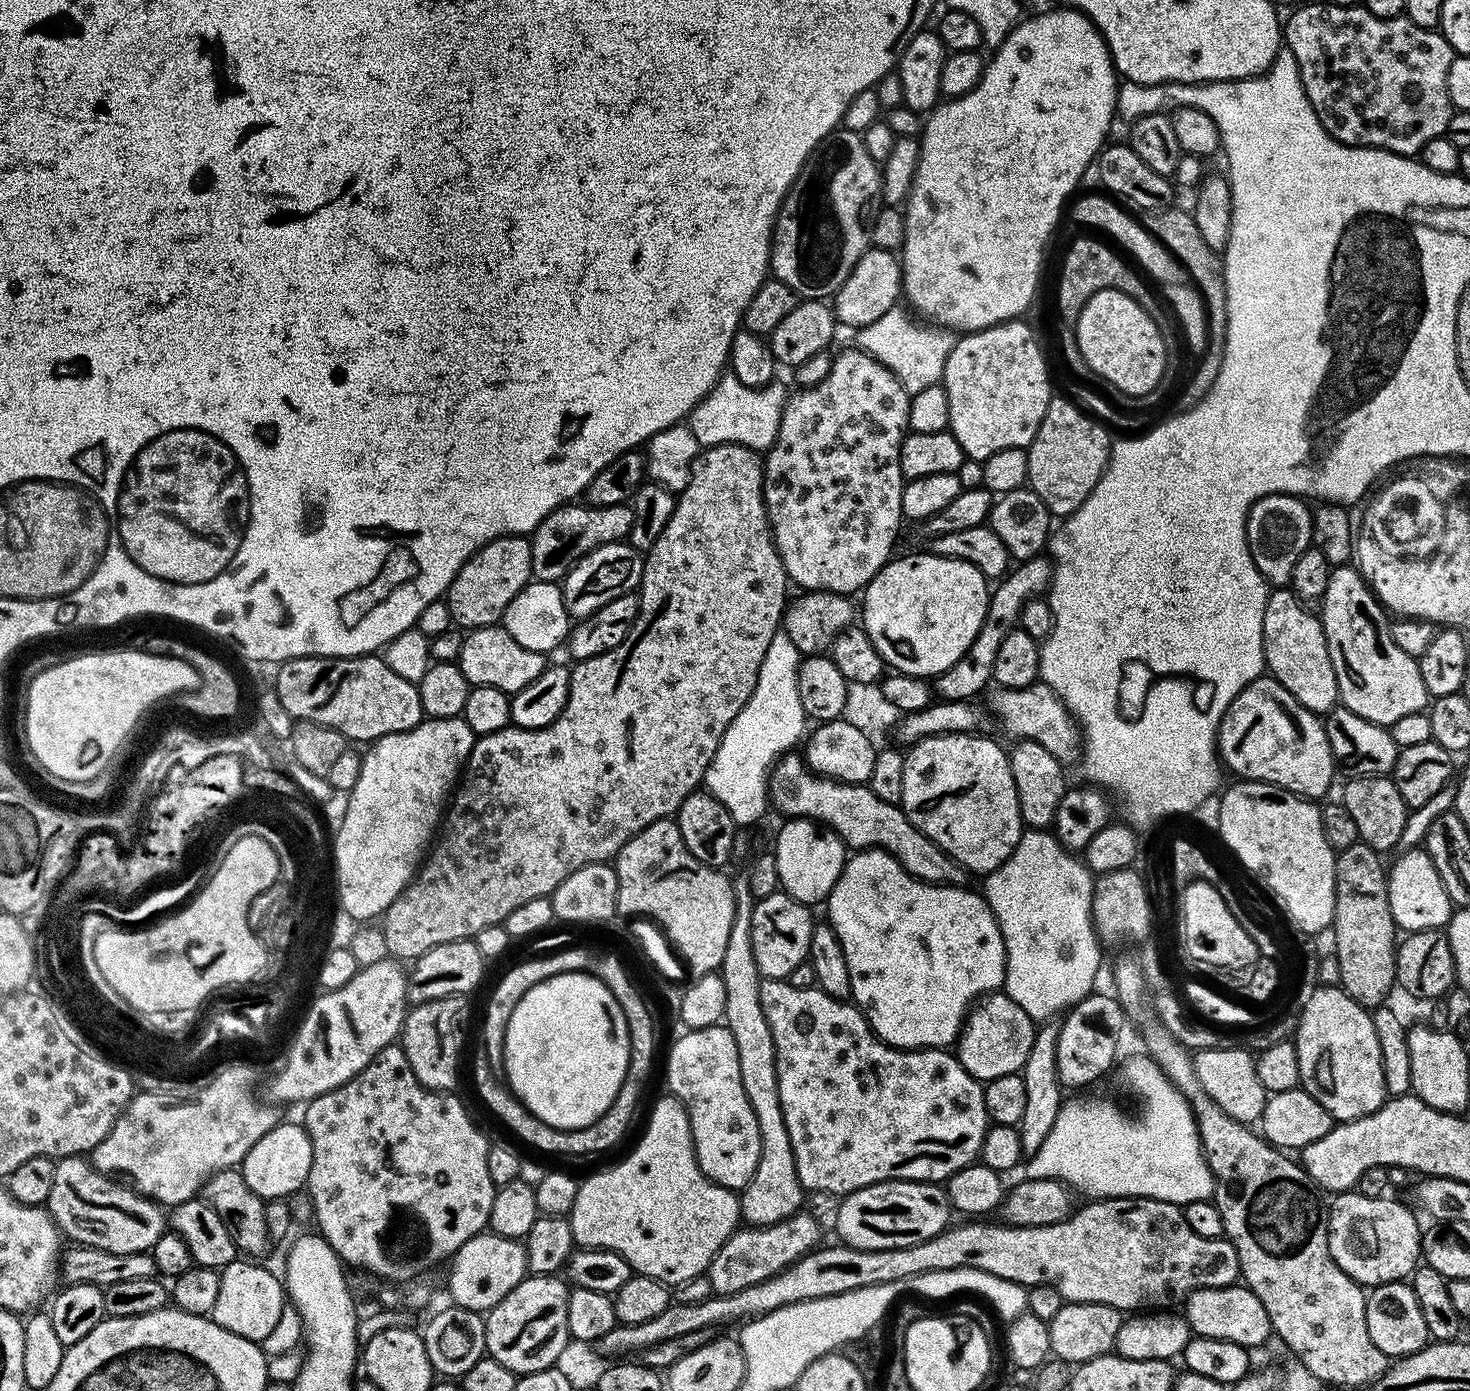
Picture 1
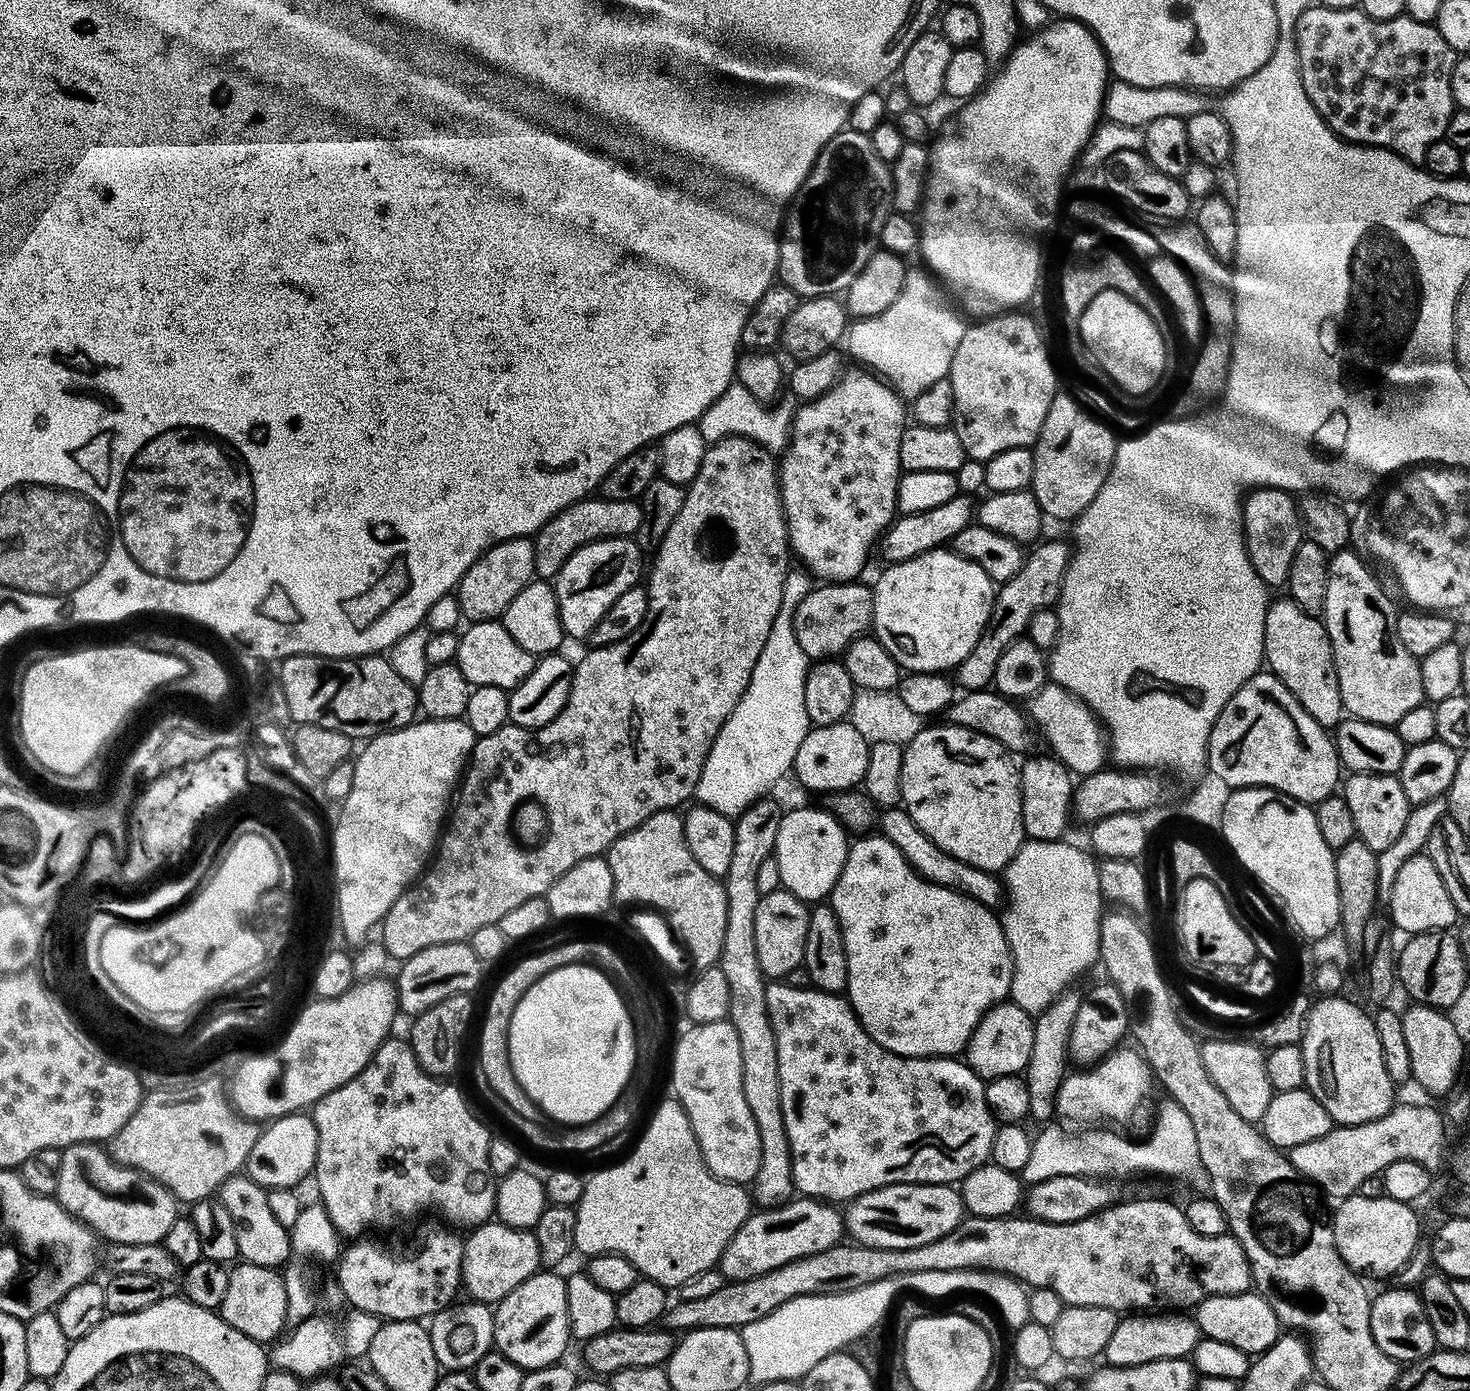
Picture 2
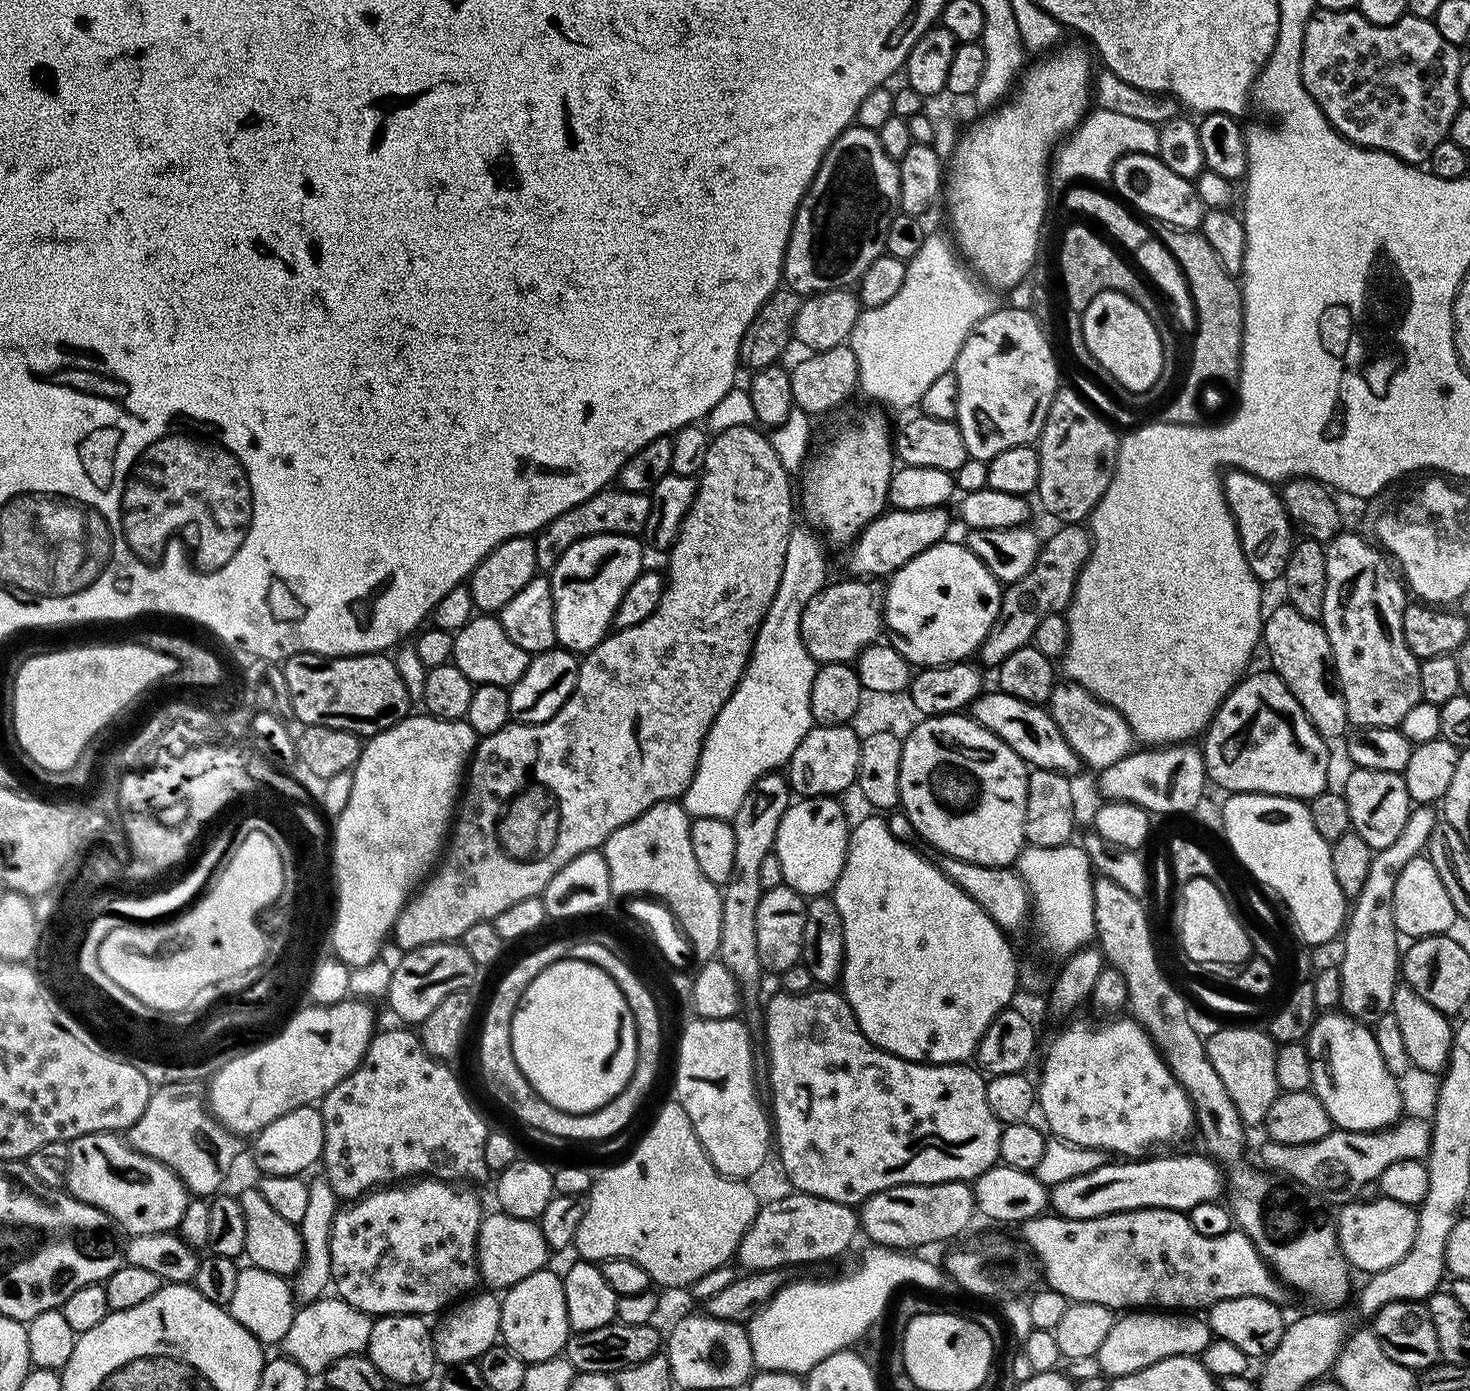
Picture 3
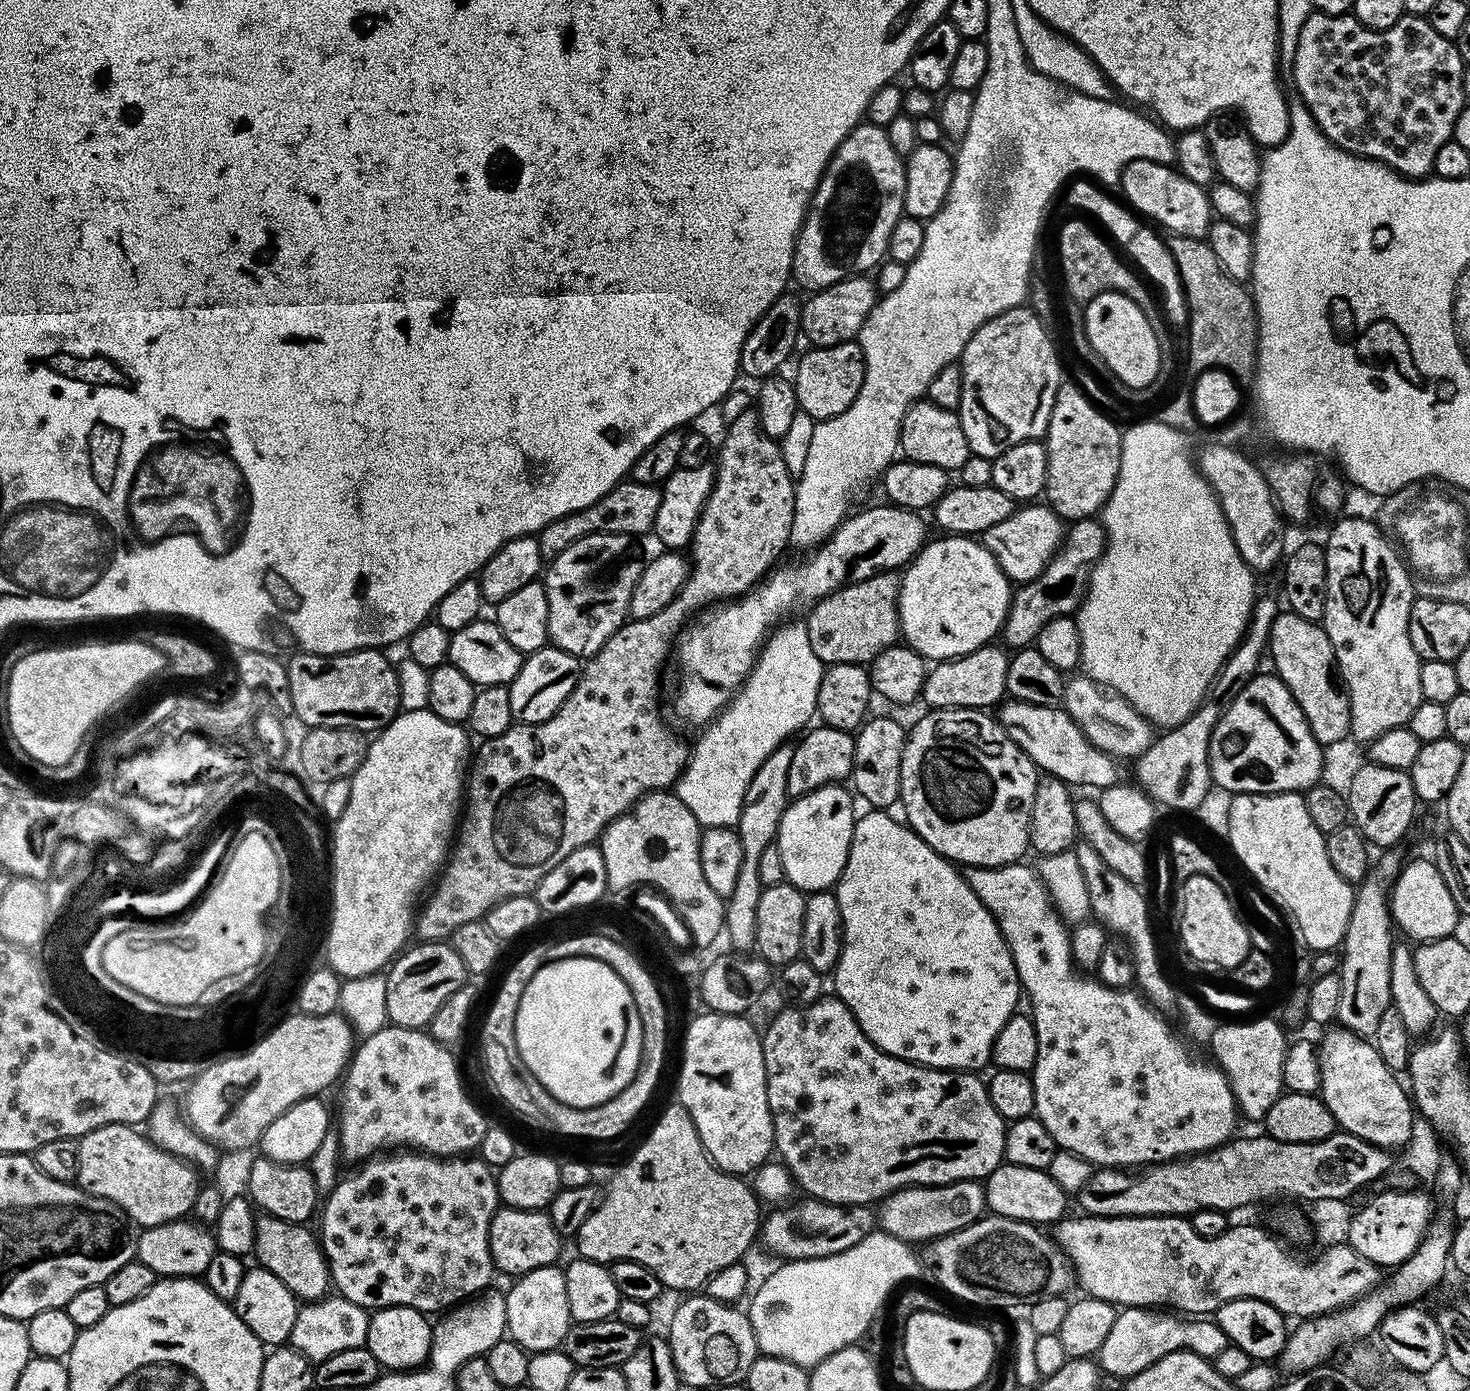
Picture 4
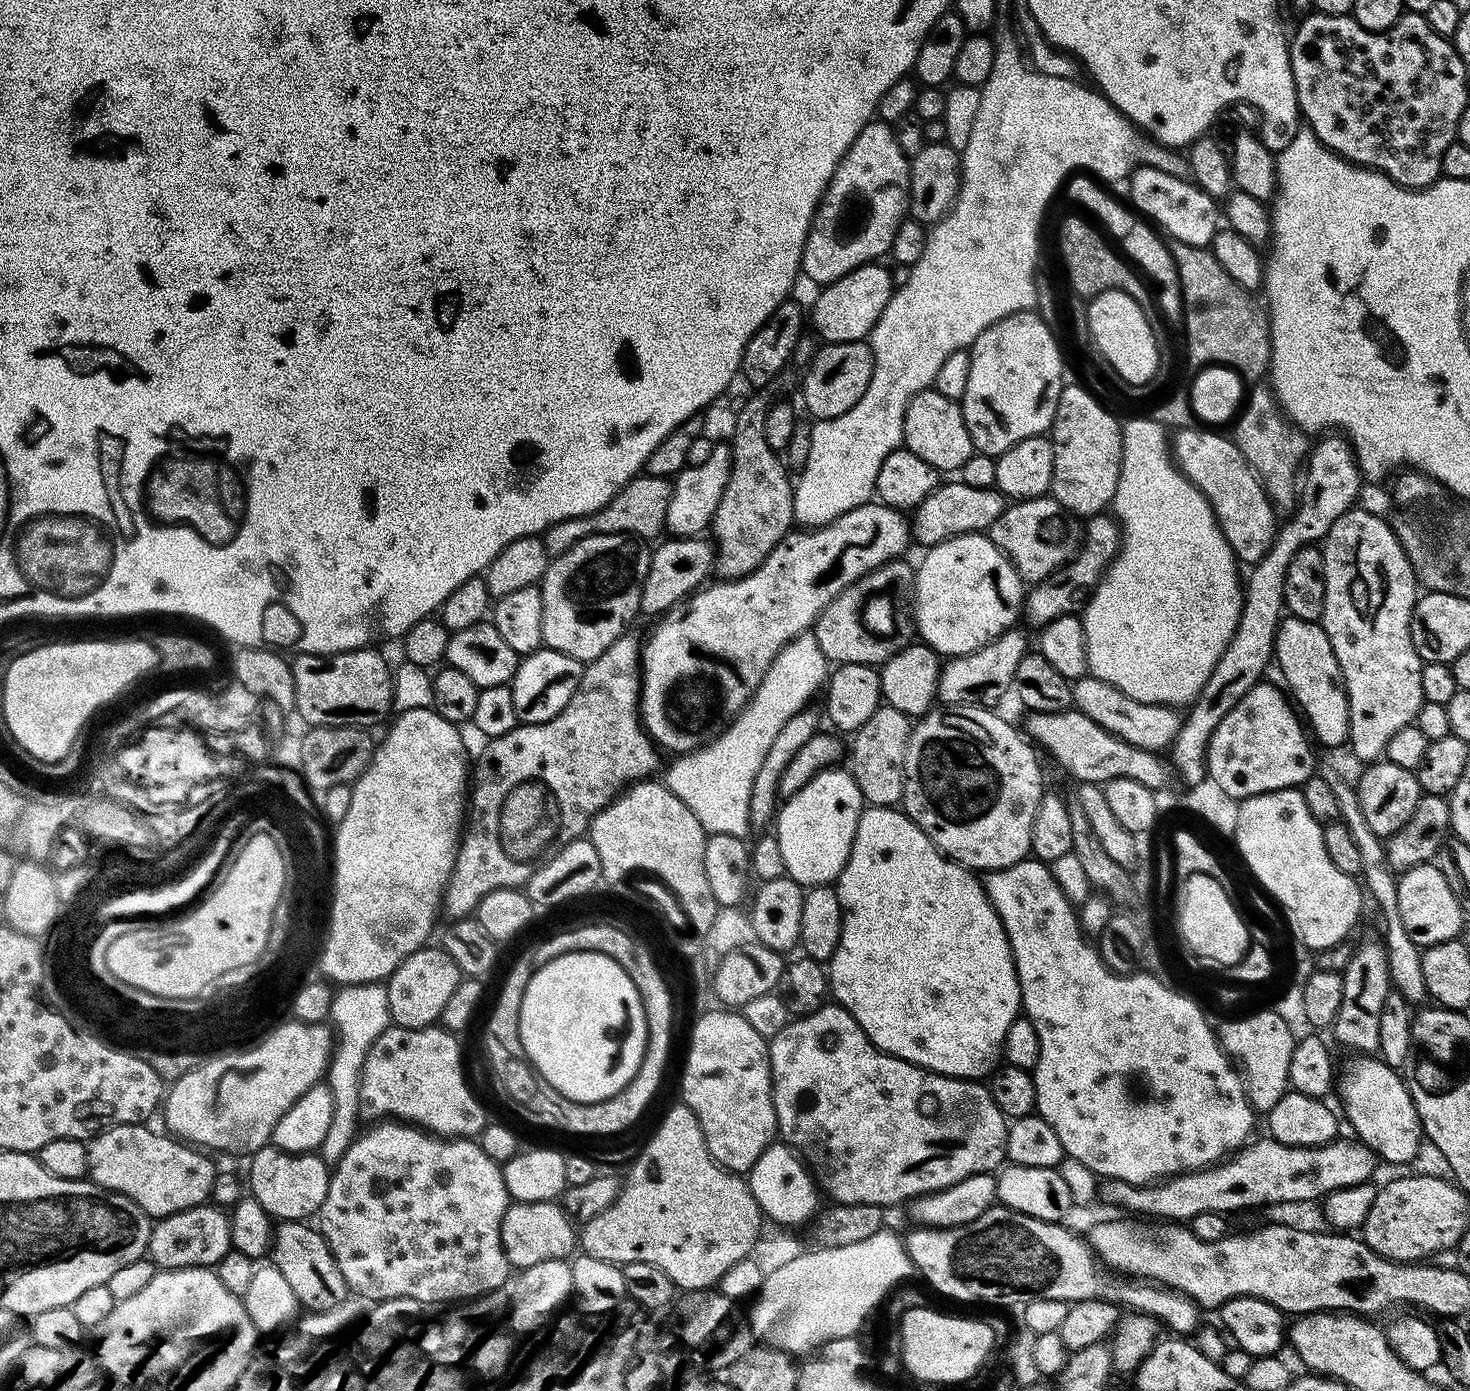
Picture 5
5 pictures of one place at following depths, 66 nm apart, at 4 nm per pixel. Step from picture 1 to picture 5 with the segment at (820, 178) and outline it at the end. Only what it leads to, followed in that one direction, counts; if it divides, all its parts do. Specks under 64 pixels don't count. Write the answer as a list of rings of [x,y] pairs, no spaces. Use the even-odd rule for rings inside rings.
[[[879,118],[873,119],[854,138],[842,162],[838,162],[816,207],[800,259],[803,275],[808,275],[816,286],[823,286],[850,274],[858,266],[887,257],[894,233],[910,212],[909,183],[910,158],[898,146],[895,127]]]

